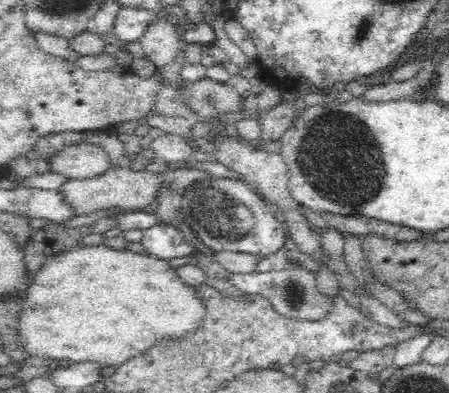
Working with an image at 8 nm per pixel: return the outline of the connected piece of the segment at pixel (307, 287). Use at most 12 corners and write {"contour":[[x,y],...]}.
{"contour":[[306,268],[234,273],[284,318],[320,320],[332,299]]}

